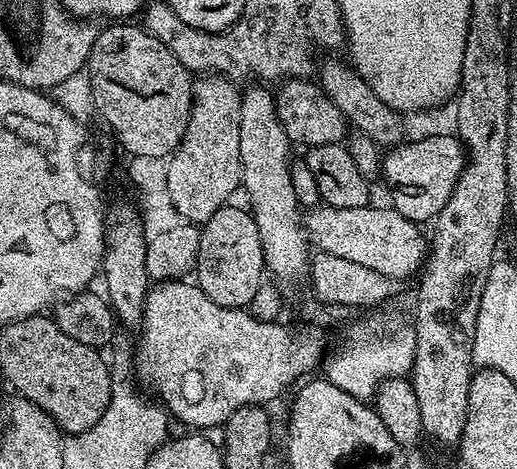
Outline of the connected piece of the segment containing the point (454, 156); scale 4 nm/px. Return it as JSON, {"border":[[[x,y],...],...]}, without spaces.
{"border":[[[454,133],[435,134],[432,138],[406,141],[402,146],[388,149],[383,156],[382,181],[391,185],[393,209],[405,220],[416,224],[430,223],[439,217],[453,188],[463,175],[467,164],[465,147]]]}

